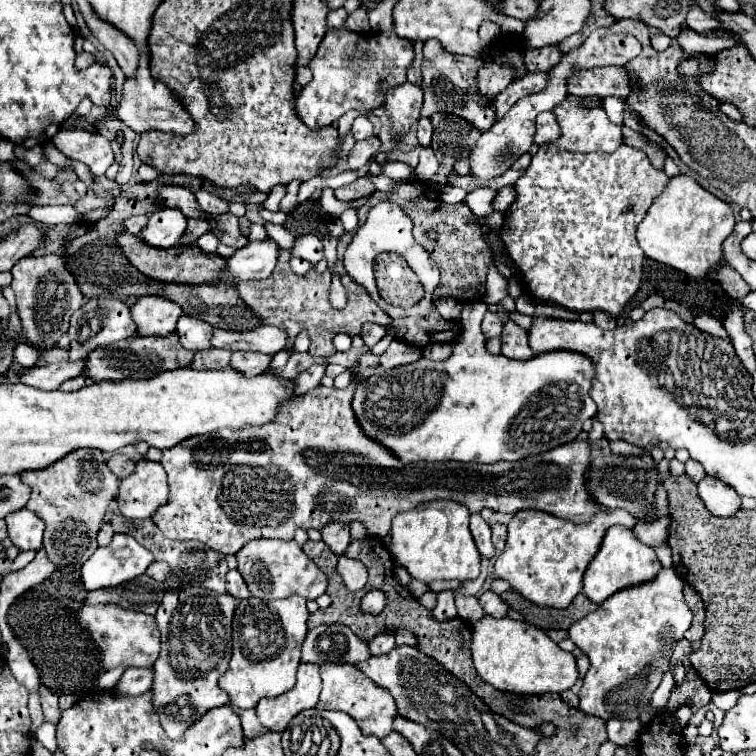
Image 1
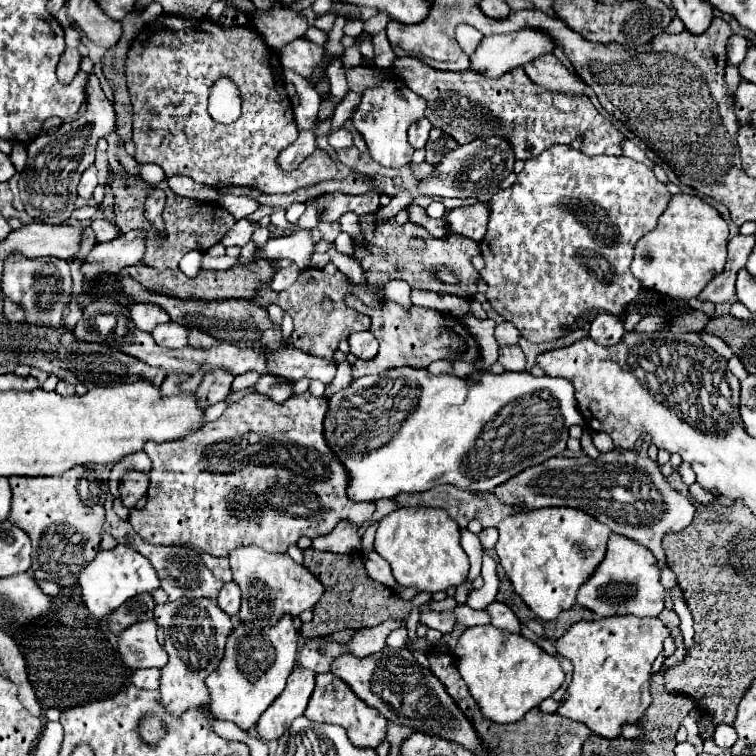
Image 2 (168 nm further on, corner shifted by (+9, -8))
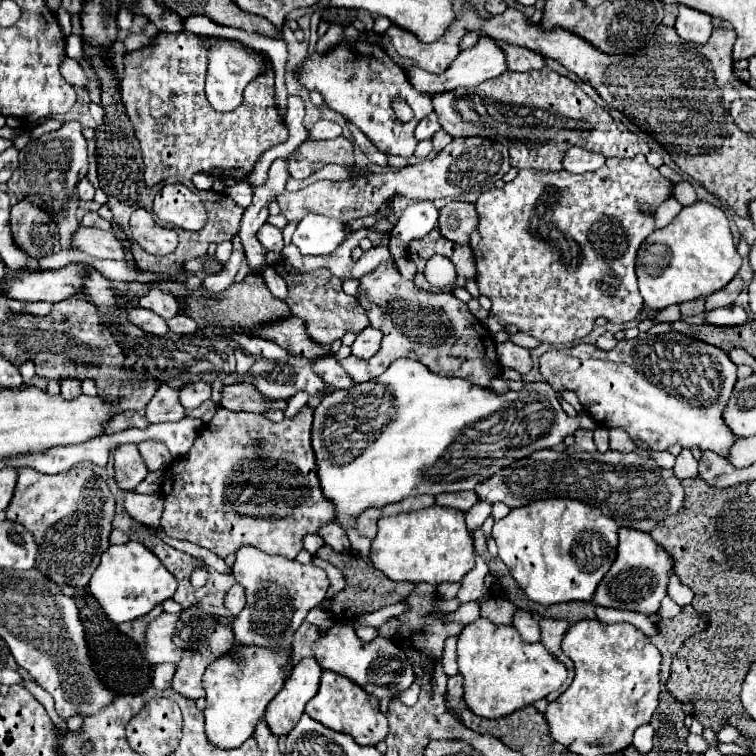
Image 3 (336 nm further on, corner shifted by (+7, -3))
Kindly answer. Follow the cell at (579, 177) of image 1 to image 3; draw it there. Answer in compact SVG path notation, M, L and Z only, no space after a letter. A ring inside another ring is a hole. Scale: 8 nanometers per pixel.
M644 156L608 158L602 168L598 168L596 172L588 172L588 174L572 174L566 170L560 170L560 172L520 170L512 182L504 184L504 188L486 190L478 196L478 202L476 202L476 210L480 216L480 236L482 236L480 246L478 246L480 258L476 258L476 264L478 264L476 282L478 282L480 294L484 294L492 300L492 312L502 322L514 324L518 330L538 338L540 342L550 342L550 344L570 344L574 340L584 338L592 330L594 320L598 316L604 316L610 324L626 324L626 322L634 320L640 314L640 310L644 308L644 300L642 300L638 286L636 286L636 272L634 272L636 252L638 252L640 244L654 232L654 212L670 196L672 196L672 182L666 180L658 172L658 168L650 166ZM642 206L650 206L654 212L642 212Z

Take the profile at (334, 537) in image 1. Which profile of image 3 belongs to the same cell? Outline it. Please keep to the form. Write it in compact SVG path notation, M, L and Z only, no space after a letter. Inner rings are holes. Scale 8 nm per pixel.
M368 508L366 512L362 512L362 516L356 518L358 532L372 540L376 536L376 522L378 522L378 518L380 518L380 508Z

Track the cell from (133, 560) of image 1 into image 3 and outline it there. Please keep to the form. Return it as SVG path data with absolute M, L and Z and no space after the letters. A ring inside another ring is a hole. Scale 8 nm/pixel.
M126 542L120 546L110 546L102 554L88 588L110 618L110 622L120 624L148 614L156 604L172 598L172 594L176 592L176 584L176 578L146 546L142 546L140 542Z

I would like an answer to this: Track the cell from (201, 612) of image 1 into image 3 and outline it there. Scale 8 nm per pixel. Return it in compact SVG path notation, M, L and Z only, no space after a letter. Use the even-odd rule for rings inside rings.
M194 604L192 608L184 608L178 616L178 634L184 640L186 648L182 652L182 660L176 666L176 674L172 678L172 690L190 698L190 700L198 700L204 696L204 688L202 688L202 674L206 670L206 666L216 660L218 656L222 656L226 650L230 650L230 646L236 642L234 640L234 632L230 628L230 624L224 624L220 620L216 620L212 614L204 612L198 604Z

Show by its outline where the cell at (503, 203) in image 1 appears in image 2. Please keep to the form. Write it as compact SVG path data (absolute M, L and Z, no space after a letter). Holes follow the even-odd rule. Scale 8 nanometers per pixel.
M476 203L470 207L458 207L446 215L446 225L448 225L450 233L468 237L472 241L480 241L486 233L488 215L490 215L490 211L488 211L486 203Z

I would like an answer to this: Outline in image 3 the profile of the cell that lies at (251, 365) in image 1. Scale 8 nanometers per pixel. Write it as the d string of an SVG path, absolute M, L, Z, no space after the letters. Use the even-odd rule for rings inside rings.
M196 382L196 384L186 384L182 388L182 406L186 406L188 410L198 408L200 404L204 404L206 400L210 400L212 394L212 384L210 382Z

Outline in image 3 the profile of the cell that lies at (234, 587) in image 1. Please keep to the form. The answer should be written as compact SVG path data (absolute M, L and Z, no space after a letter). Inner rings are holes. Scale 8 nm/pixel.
M234 584L234 586L226 592L226 596L224 596L224 606L228 608L228 612L230 612L232 616L236 616L236 614L244 608L244 604L246 604L246 600L244 600L244 588L242 588L240 584Z

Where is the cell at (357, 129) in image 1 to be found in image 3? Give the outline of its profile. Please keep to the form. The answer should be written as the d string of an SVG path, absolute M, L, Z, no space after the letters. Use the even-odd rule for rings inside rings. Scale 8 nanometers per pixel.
M320 120L320 122L316 122L316 124L312 126L310 136L312 136L312 138L318 138L318 140L338 138L338 136L342 136L342 128L340 128L336 122L330 122L330 120Z

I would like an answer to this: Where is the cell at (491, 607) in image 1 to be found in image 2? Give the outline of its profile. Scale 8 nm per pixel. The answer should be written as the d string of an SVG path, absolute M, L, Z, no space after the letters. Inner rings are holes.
M494 601L492 605L488 605L486 609L492 617L492 625L498 629L508 629L510 633L520 633L520 621L514 615L514 611L510 607L506 607L504 603Z

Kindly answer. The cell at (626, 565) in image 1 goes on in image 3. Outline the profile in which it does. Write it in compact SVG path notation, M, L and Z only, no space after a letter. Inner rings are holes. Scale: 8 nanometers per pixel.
M620 528L618 530L620 542L616 560L606 572L606 576L600 580L594 602L604 608L616 608L616 610L634 610L640 614L658 614L660 602L666 594L666 572L672 566L670 556L660 548L650 534L634 532L634 528Z

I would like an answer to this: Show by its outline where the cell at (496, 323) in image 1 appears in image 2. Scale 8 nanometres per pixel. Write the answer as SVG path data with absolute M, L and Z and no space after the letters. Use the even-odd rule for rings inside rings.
M504 321L504 323L496 325L496 341L500 347L502 345L518 345L518 339L520 339L520 331L512 323Z

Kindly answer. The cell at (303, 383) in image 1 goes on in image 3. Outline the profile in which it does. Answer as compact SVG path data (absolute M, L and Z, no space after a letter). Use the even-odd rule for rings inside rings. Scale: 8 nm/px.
M232 384L232 386L224 386L220 404L228 410L234 410L234 412L244 410L244 412L263 413L269 409L284 411L287 400L270 401L262 392L258 392L258 388L254 388L252 384Z

